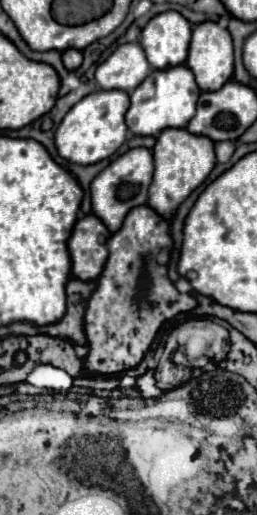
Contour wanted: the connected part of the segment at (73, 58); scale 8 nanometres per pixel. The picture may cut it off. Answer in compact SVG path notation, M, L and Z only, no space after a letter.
M68 49L62 53L62 61L64 61L64 67L68 71L74 71L76 67L80 67L82 63L82 51L76 51L76 49Z

